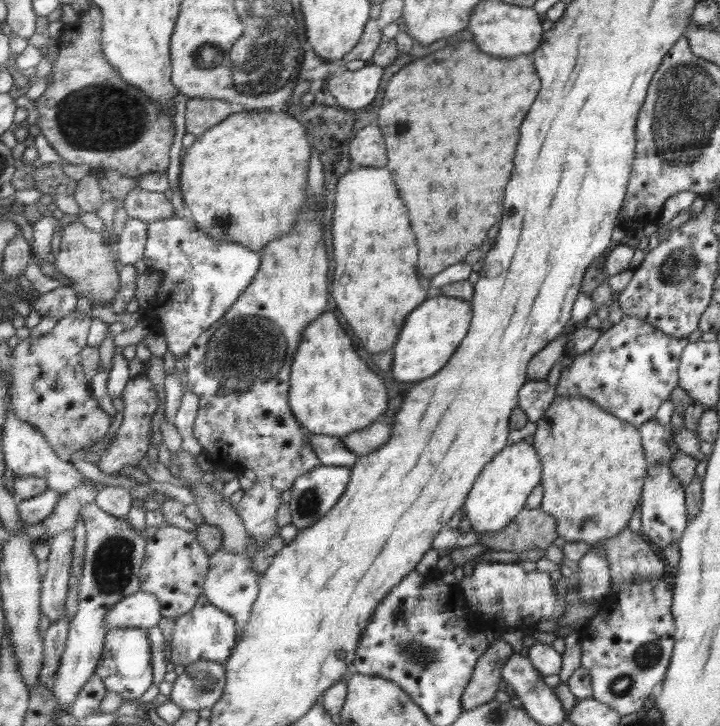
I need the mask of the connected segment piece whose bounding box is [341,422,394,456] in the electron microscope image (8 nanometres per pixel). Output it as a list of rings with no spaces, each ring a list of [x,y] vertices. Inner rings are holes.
[[[378,422],[376,426],[370,425],[366,429],[342,437],[341,441],[344,442],[344,445],[352,450],[354,454],[363,456],[372,453],[373,450],[380,449],[382,445],[388,442],[393,431],[392,424]]]

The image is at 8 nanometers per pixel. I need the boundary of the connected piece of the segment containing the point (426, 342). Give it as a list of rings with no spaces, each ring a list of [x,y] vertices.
[[[436,293],[434,298],[422,302],[414,314],[406,319],[406,328],[401,330],[402,338],[398,338],[398,346],[394,346],[394,378],[400,382],[414,382],[434,376],[446,361],[458,349],[464,336],[467,335],[473,310],[466,299]]]

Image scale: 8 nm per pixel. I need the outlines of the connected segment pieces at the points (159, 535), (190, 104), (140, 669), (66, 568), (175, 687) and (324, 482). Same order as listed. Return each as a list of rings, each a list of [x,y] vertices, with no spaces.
[[[158,528],[150,535],[146,546],[140,590],[157,595],[164,617],[178,619],[190,612],[197,598],[203,594],[209,562],[210,555],[198,542],[196,534],[179,528]]]
[[[187,98],[185,119],[186,131],[196,138],[204,136],[208,128],[230,117],[236,108],[217,98]]]
[[[137,627],[114,628],[105,639],[104,652],[97,666],[98,678],[105,684],[107,692],[116,692],[126,702],[136,702],[152,686],[152,664],[150,664],[150,642],[146,629]]]
[[[72,528],[52,538],[53,551],[45,568],[42,610],[45,616],[58,623],[66,615],[66,600],[70,594],[74,533]]]
[[[202,660],[188,665],[182,674],[174,680],[172,686],[166,689],[169,700],[182,710],[202,710],[203,708],[211,709],[219,701],[225,691],[225,685],[228,680],[225,675],[225,668],[218,662]]]
[[[320,464],[298,478],[290,489],[291,523],[300,530],[320,520],[338,502],[350,475],[349,467]]]

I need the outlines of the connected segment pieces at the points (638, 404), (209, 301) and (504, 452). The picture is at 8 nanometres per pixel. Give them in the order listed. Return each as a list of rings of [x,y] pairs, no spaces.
[[[637,316],[623,317],[618,324],[605,325],[604,332],[594,346],[588,352],[576,355],[569,367],[562,368],[555,389],[558,396],[578,395],[593,399],[598,406],[618,416],[618,419],[626,420],[640,428],[641,424],[654,420],[658,406],[666,402],[670,392],[679,386],[678,360],[681,360],[680,354],[684,354],[687,347],[688,337],[674,338],[650,323],[639,321]]]
[[[174,216],[148,224],[143,260],[148,269],[164,273],[164,280],[158,288],[155,303],[147,306],[142,320],[147,321],[151,332],[164,336],[170,354],[174,354],[177,359],[184,359],[200,334],[224,317],[253,283],[262,258],[259,251],[232,241],[212,238],[198,229],[195,222],[186,222],[186,219]]]
[[[525,440],[505,446],[482,469],[472,492],[465,500],[463,512],[476,533],[496,533],[508,527],[525,508],[528,495],[541,484],[541,458],[537,450]]]

